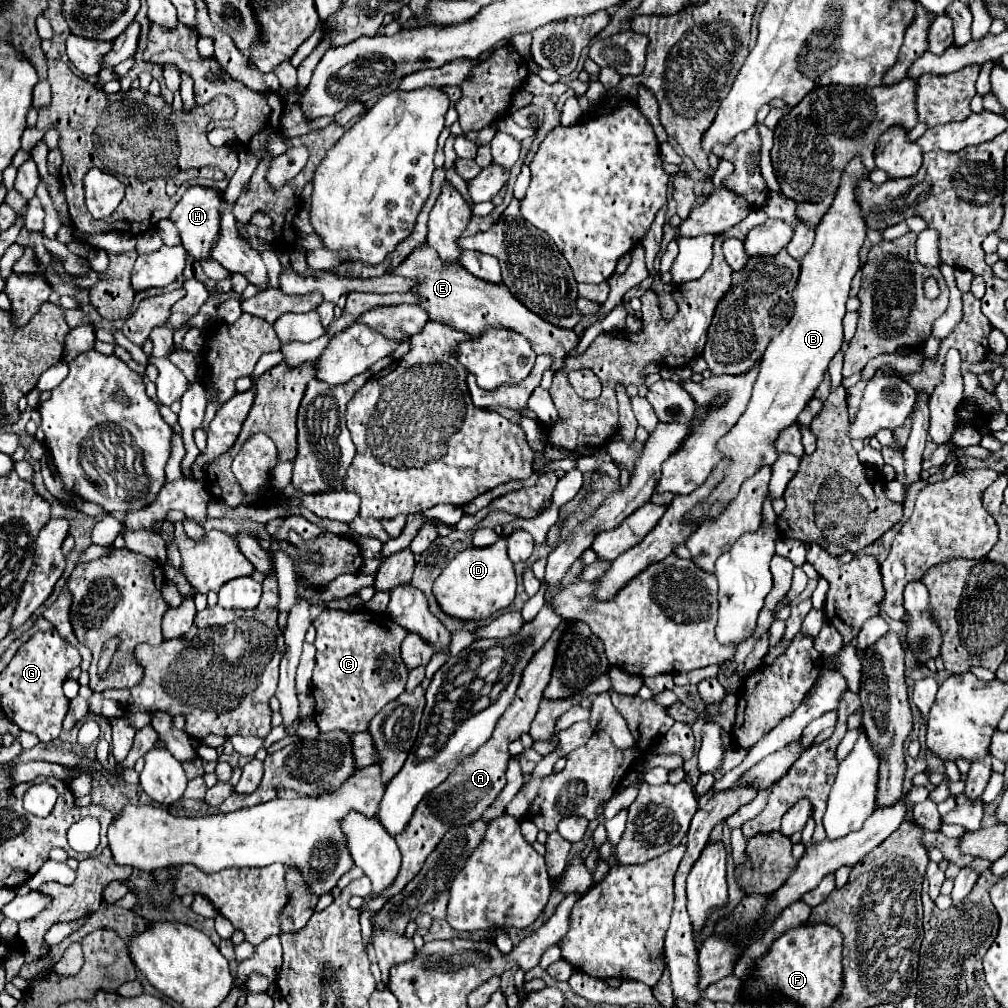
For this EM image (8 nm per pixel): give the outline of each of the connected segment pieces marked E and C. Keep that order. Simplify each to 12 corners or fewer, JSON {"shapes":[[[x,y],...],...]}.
{"shapes":[[[428,244],[390,268],[430,320],[480,334],[506,326],[552,354],[552,370],[578,344],[500,284],[442,266]],[[324,608],[312,696],[320,732],[364,732],[404,692],[406,630]]]}

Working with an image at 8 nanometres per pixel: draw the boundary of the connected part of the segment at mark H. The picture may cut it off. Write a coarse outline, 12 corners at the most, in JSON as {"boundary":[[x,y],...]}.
{"boundary":[[190,186],[172,210],[182,244],[208,258],[220,190]]}

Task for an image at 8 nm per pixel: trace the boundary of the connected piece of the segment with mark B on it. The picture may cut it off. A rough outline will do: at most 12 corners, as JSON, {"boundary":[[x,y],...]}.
{"boundary":[[848,162],[816,226],[794,314],[766,348],[748,408],[718,442],[716,518],[796,422],[844,342],[868,230]]}

